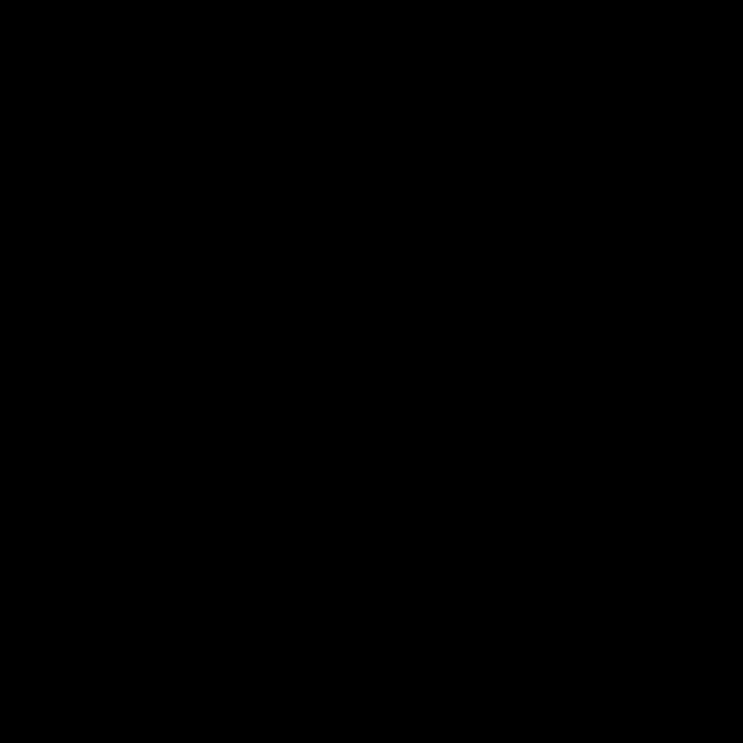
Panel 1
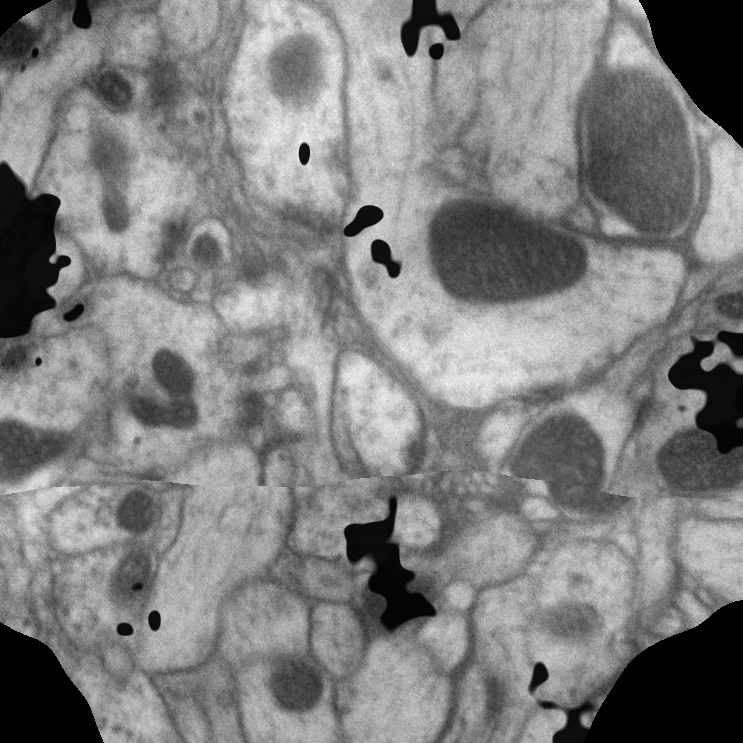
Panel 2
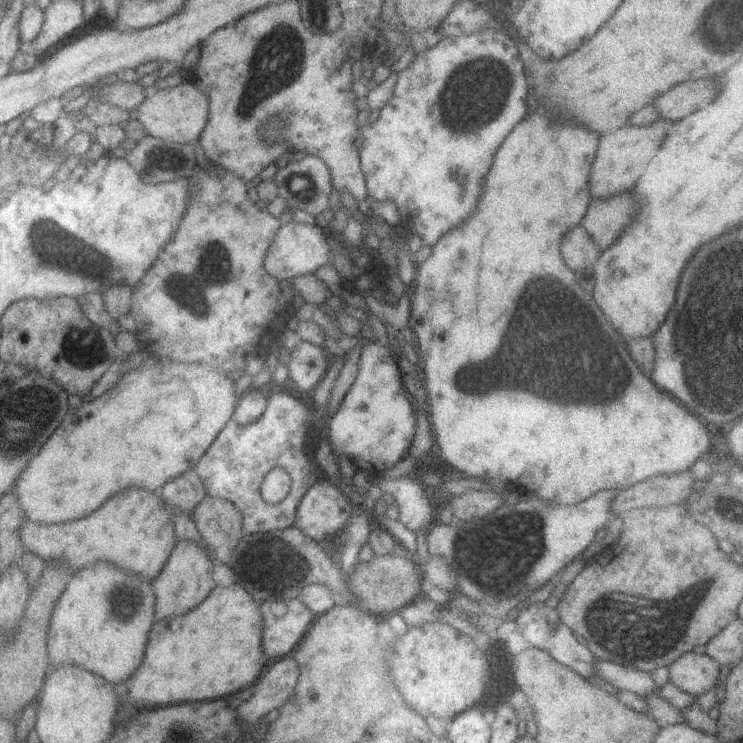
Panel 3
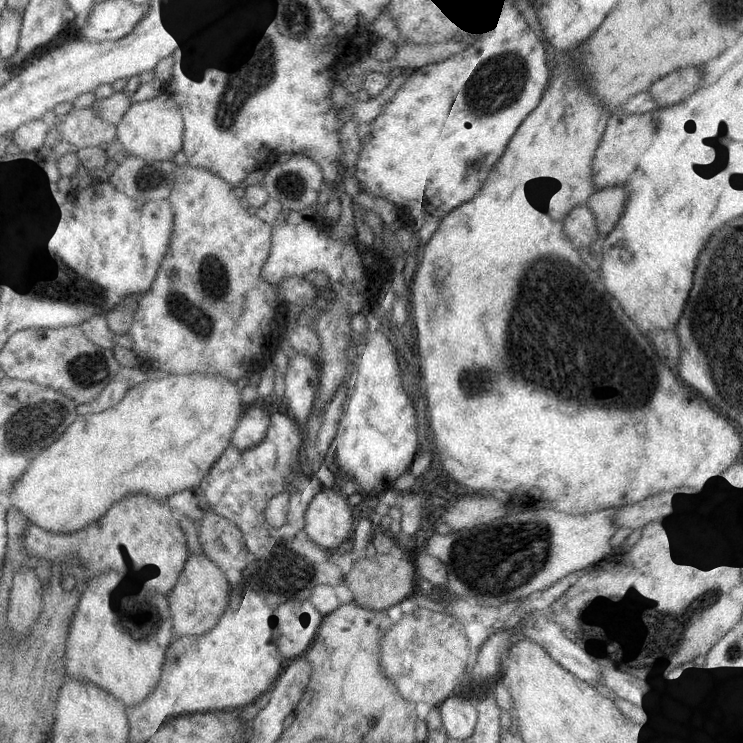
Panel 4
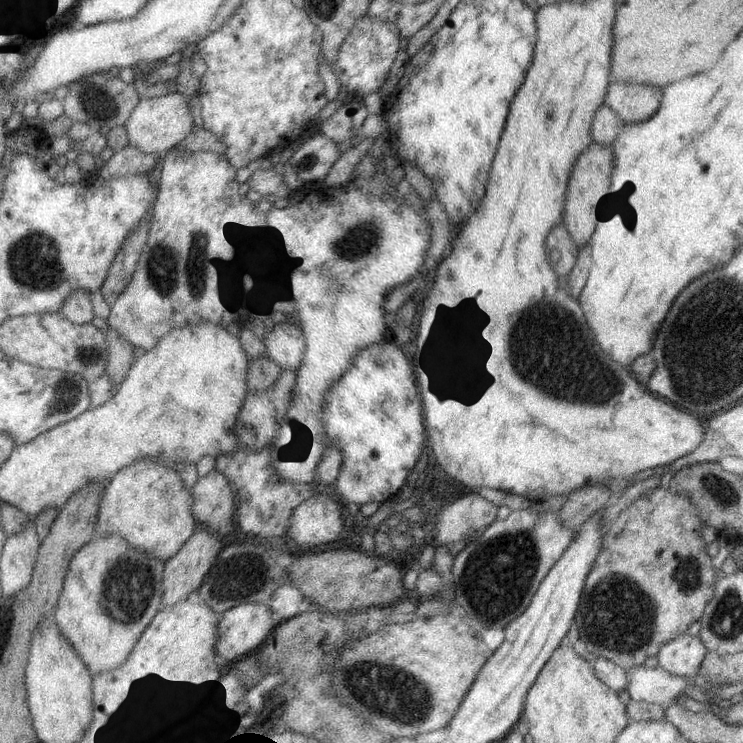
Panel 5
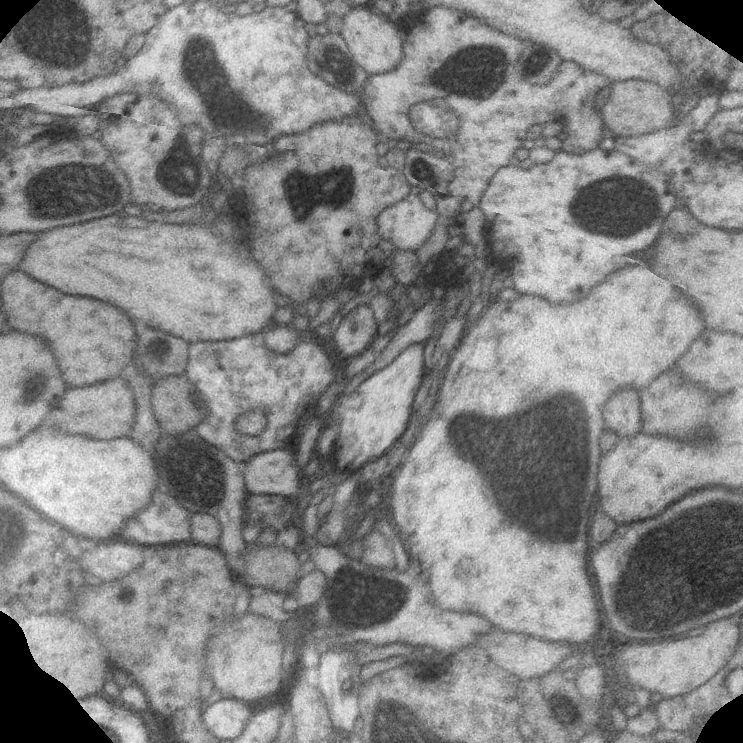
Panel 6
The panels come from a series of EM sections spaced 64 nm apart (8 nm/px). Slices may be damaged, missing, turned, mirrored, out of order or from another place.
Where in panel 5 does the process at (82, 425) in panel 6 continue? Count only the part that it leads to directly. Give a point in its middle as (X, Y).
(184, 573)

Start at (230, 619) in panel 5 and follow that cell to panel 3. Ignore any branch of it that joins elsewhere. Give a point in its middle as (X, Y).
(287, 621)

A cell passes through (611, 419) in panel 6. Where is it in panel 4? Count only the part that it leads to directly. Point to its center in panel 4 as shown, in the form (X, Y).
(580, 224)

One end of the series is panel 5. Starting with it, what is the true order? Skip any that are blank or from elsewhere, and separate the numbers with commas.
5, 2, 4, 3, 6

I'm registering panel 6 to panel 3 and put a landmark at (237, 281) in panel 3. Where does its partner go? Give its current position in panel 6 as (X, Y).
(344, 214)

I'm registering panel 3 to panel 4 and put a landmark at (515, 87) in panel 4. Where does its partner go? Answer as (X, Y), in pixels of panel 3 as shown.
(493, 96)

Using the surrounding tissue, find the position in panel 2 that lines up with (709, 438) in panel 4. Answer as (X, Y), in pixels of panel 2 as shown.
(653, 268)

